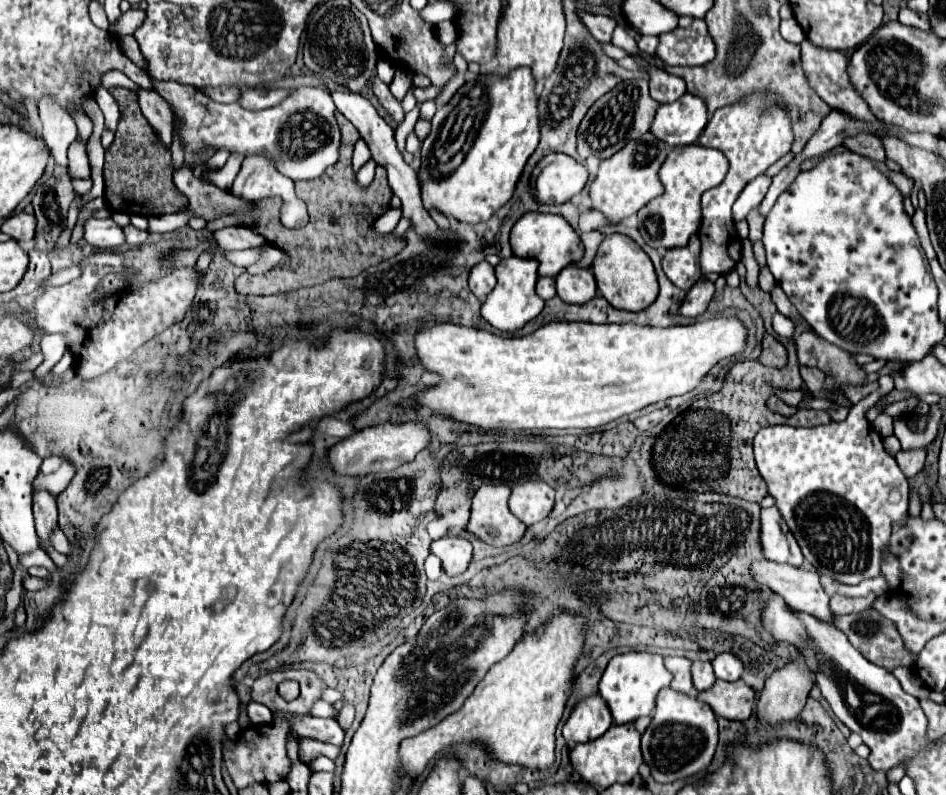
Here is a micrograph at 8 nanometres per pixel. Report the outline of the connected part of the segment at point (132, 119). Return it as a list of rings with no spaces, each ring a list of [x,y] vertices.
[[[111,88],[109,92],[117,100],[121,110],[115,140],[105,150],[105,200],[109,210],[125,212],[129,216],[161,216],[187,212],[189,200],[173,184],[171,150],[159,140],[157,132],[141,114],[135,92],[127,88]]]

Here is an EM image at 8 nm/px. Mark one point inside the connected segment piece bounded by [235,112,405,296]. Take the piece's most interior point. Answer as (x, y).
(340, 240)

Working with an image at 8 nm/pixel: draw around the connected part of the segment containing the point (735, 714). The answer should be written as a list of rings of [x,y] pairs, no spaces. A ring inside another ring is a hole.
[[[715,680],[715,684],[709,690],[697,692],[695,698],[709,704],[717,716],[727,720],[745,722],[755,708],[755,692],[743,680]]]

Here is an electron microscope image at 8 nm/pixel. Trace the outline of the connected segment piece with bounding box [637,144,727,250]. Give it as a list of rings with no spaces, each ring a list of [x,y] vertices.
[[[699,144],[679,146],[673,148],[659,168],[659,180],[665,192],[659,198],[653,198],[645,208],[637,212],[639,218],[639,232],[651,248],[677,248],[685,246],[687,240],[699,230],[701,226],[701,194],[709,188],[715,188],[723,182],[727,174],[727,160],[721,152],[703,148]]]

